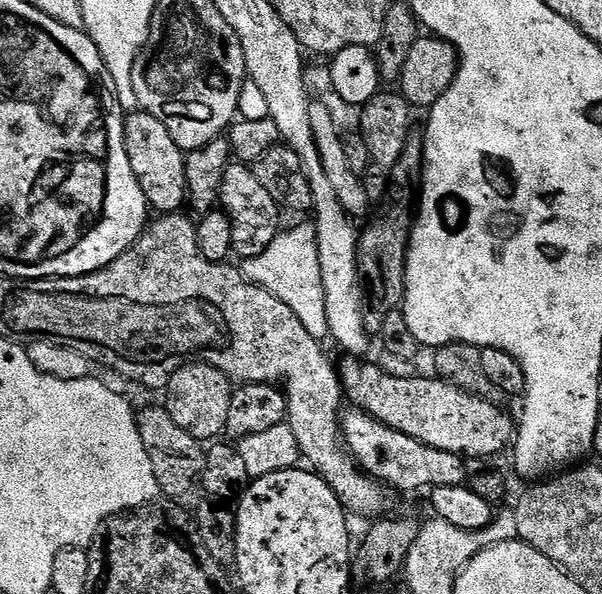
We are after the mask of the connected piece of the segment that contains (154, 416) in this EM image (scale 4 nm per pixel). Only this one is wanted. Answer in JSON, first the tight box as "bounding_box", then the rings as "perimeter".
{"bounding_box":[135,406,206,498],"perimeter":[[[148,406],[135,415],[136,425],[142,437],[143,448],[150,458],[152,476],[156,477],[161,493],[166,497],[180,498],[186,495],[201,479],[205,468],[206,452],[192,435],[186,434],[172,418],[167,407]]]}

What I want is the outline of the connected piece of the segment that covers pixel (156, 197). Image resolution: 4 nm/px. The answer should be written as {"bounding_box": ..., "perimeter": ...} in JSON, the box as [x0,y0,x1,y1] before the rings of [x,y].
{"bounding_box":[124,110,188,214],"perimeter":[[[136,110],[124,122],[124,149],[130,158],[134,178],[148,199],[149,209],[160,214],[176,214],[185,207],[188,191],[186,190],[186,154],[170,138],[170,130],[158,122],[150,113]]]}

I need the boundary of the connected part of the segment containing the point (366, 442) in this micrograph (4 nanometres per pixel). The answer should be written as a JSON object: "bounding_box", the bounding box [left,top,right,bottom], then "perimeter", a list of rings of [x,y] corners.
{"bounding_box":[339,410,465,492],"perimeter":[[[351,410],[339,417],[342,444],[349,456],[373,480],[381,485],[389,484],[400,492],[416,492],[419,488],[457,489],[465,483],[465,461],[446,450],[426,446],[406,434],[378,423],[372,416],[359,410]]]}

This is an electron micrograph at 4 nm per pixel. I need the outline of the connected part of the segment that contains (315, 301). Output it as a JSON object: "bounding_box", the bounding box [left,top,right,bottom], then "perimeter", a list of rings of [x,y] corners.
{"bounding_box":[242,224,328,341],"perimeter":[[[304,224],[298,225],[297,228],[286,228],[277,231],[274,242],[270,242],[262,254],[243,261],[242,276],[249,284],[257,284],[262,290],[274,294],[274,298],[288,306],[298,318],[298,322],[306,326],[312,337],[323,341],[328,336],[328,319],[322,272],[318,266],[316,234],[309,225],[308,228]]]}

